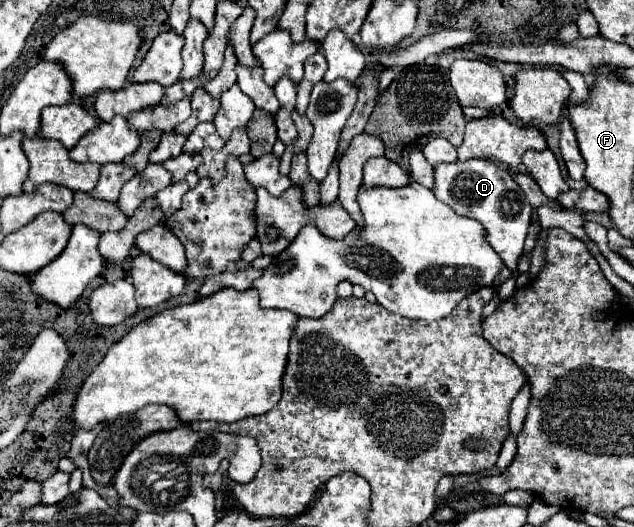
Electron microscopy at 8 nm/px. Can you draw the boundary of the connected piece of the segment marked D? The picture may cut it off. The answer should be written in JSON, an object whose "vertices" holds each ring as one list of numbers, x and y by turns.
{"vertices":[[471,159,471,161,457,161,451,165,437,165,435,167,435,197,447,203,457,215,471,217,483,223,487,231,489,245,501,255,505,265,515,271,517,261,523,253,527,227,531,221,531,205,527,205,527,197,515,185,513,177,485,159]]}

